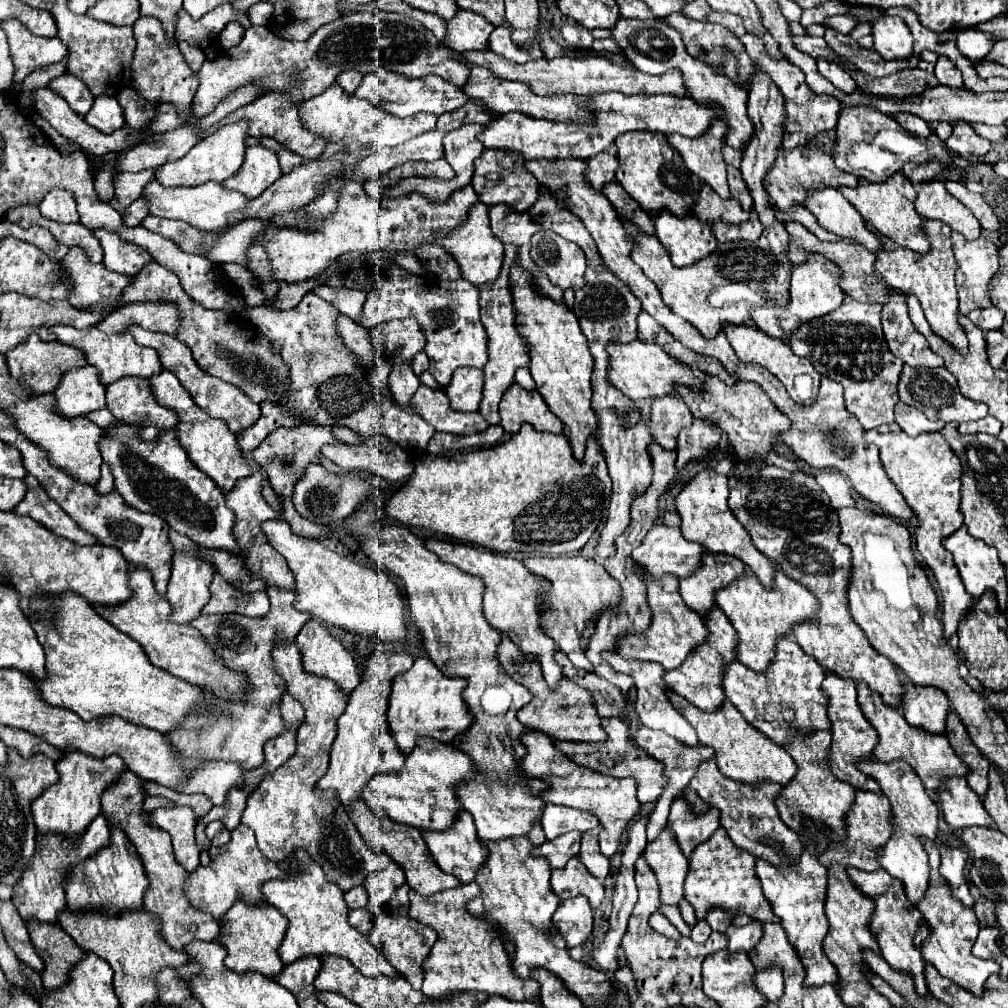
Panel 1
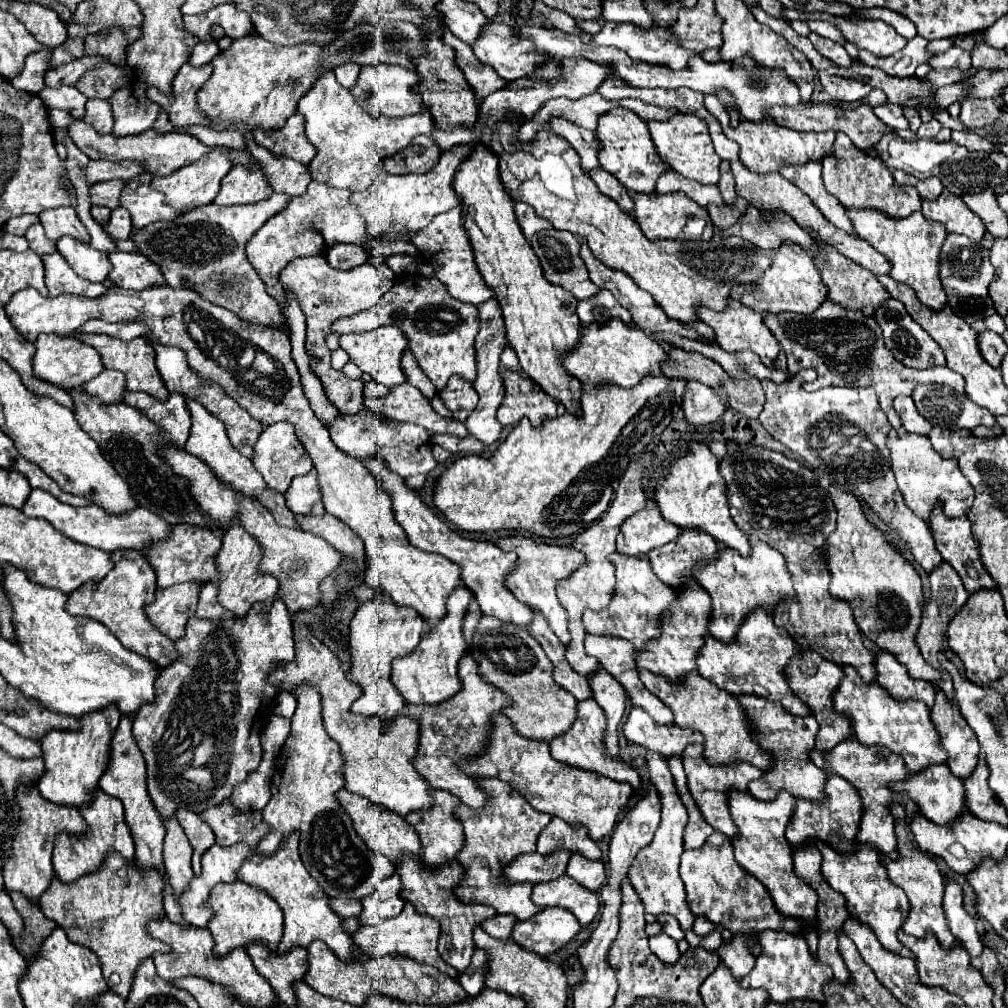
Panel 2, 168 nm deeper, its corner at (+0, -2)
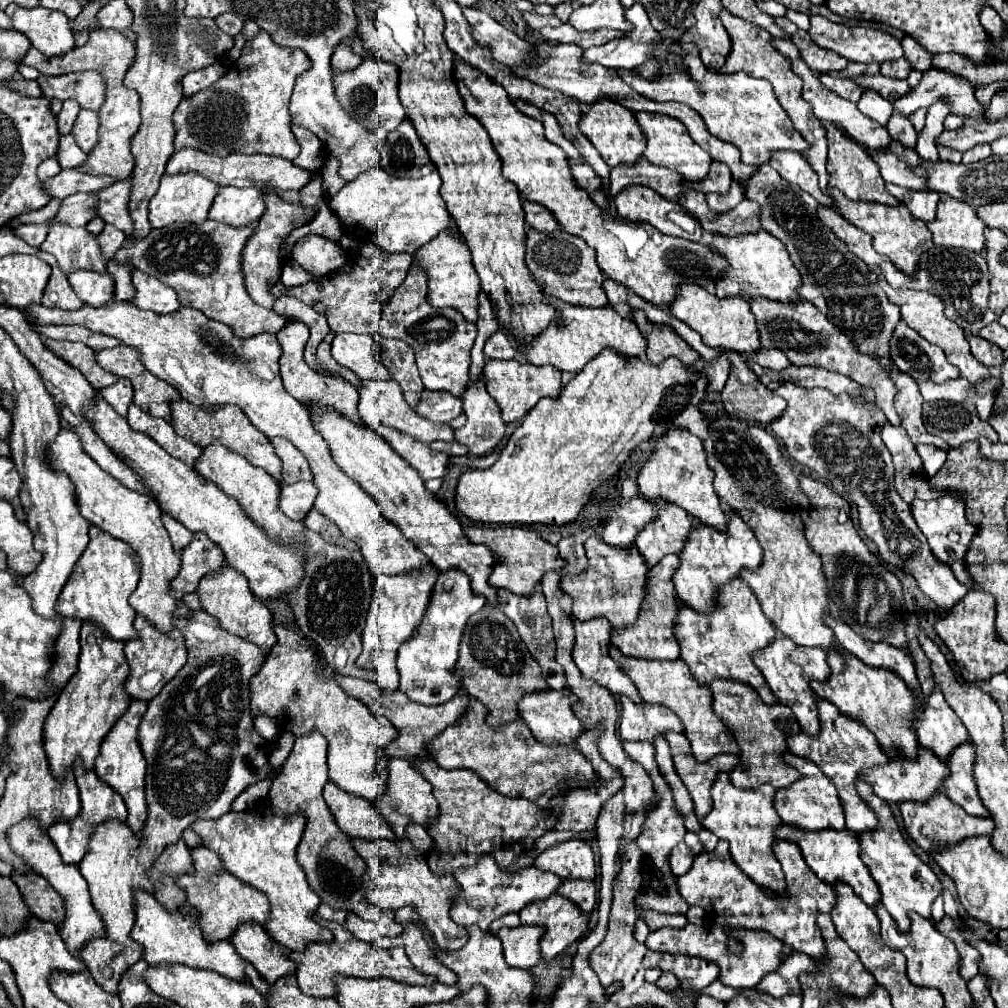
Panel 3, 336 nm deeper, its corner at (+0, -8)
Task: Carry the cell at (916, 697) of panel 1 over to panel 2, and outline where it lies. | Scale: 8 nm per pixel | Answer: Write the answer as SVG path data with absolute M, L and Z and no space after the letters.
M889 650L875 652L875 670L877 682L889 690L889 694L897 700L921 700L927 708L935 702L935 688L931 682L915 680L907 674L907 668L897 662L897 658Z

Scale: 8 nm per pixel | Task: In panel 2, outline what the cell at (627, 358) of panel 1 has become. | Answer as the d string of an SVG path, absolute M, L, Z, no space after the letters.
M611 318L611 322L595 328L585 326L579 336L579 344L569 350L561 364L563 368L579 378L583 384L599 384L609 382L617 384L621 388L631 388L639 384L639 380L647 374L659 374L661 364L667 360L667 352L663 346L659 346L651 336L647 336L639 328L629 328L619 318Z

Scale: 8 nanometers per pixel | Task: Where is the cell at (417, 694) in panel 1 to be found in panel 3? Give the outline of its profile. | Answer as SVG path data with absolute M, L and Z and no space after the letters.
M441 572L435 588L431 604L423 616L423 624L419 632L407 640L397 652L397 670L401 676L399 690L409 696L409 700L435 706L449 702L455 692L461 688L461 676L457 670L457 656L459 656L459 642L465 632L469 616L479 612L485 606L481 596L471 592L469 576L465 572Z

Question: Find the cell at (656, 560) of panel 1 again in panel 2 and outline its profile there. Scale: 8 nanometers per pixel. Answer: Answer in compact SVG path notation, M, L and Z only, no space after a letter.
M647 506L623 522L617 538L617 552L635 556L639 552L649 552L657 546L663 546L667 540L675 540L677 536L679 528L667 522L659 514L659 508Z

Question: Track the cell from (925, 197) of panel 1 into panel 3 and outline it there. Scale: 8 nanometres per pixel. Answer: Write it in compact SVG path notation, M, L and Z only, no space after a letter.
M941 194L937 218L927 224L937 246L959 246L981 252L985 246L985 224L975 216L975 208L947 194Z

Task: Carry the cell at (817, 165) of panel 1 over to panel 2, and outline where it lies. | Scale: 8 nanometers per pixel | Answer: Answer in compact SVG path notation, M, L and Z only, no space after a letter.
M705 96L703 104L721 122L723 134L739 144L741 162L757 174L777 172L785 164L805 164L809 160L821 160L825 154L831 152L831 146L835 142L835 132L797 132L797 130L791 130L787 126L773 122L771 118L765 118L763 122L757 122L757 124L749 122L749 120L741 120L739 126L731 126L729 110L727 110L727 106L723 106L719 102L719 98Z

